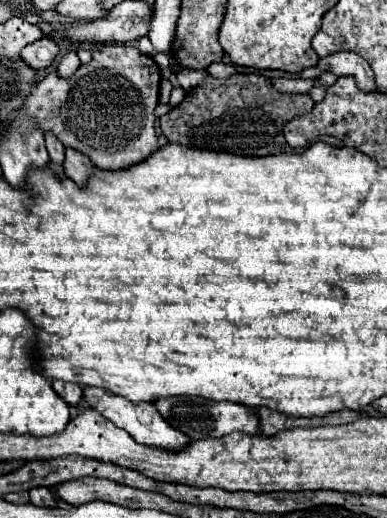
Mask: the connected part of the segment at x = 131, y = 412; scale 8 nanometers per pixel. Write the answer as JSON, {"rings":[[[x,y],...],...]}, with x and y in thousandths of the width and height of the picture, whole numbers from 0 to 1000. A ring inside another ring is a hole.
{"rings":[[[220,747],[214,751],[214,770],[261,801],[271,801],[287,817],[297,817],[302,824],[323,828],[349,851],[370,855],[370,859],[395,859],[395,863],[421,863],[421,867],[468,867],[473,859],[488,855],[488,844],[473,840],[468,832],[447,828],[401,790],[395,778],[380,782],[344,782],[339,774],[328,774],[323,766],[297,766],[292,759],[282,759],[276,751],[256,751],[256,747]]]}

